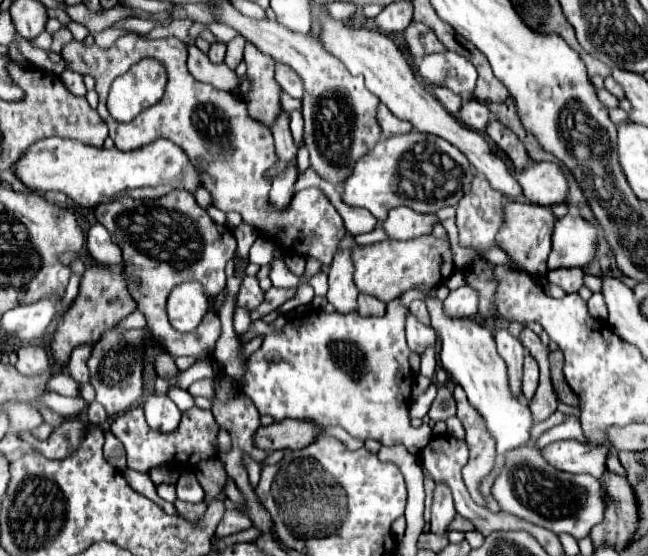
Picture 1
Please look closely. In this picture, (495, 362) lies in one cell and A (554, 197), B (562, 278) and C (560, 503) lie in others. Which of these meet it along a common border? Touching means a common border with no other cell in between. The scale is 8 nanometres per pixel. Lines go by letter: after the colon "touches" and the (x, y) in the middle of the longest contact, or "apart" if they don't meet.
A: apart
B: apart
C: touches (515, 449)

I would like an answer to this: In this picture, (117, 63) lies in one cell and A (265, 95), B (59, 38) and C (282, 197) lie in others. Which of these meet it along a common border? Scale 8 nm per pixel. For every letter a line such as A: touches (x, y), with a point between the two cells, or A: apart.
A: touches (252, 117)
B: touches (64, 45)
C: touches (269, 204)

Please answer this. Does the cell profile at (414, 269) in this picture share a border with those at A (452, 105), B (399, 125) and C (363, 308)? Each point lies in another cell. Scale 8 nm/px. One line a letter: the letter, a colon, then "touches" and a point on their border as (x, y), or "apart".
A: apart
B: apart
C: touches (374, 297)

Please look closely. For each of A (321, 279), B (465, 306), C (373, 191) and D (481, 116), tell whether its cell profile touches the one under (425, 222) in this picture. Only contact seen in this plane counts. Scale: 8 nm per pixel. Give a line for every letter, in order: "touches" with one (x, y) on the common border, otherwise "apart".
A: apart
B: apart
C: touches (407, 207)
D: apart

